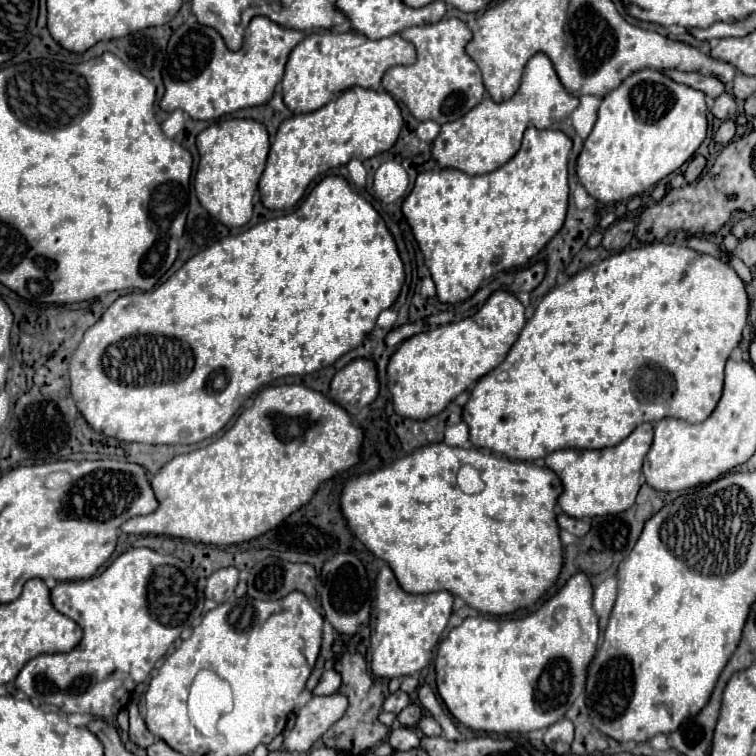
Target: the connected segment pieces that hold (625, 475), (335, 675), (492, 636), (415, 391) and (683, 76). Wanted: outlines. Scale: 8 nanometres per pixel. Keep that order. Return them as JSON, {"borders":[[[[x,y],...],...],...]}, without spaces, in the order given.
{"borders":[[[[640,424],[628,438],[620,444],[602,448],[602,450],[558,450],[546,456],[546,466],[554,470],[562,484],[564,492],[558,498],[560,508],[572,518],[592,518],[592,516],[608,516],[628,510],[640,488],[640,474],[644,456],[652,444],[652,424]]],[[[332,668],[332,670],[326,670],[326,672],[322,674],[318,686],[314,688],[314,694],[326,696],[326,694],[336,692],[340,686],[342,686],[342,676],[340,676],[340,672],[336,672],[336,670]]],[[[576,574],[572,576],[564,588],[558,590],[556,596],[552,596],[548,602],[544,602],[536,612],[524,616],[524,618],[510,618],[510,620],[498,620],[498,618],[484,618],[484,616],[472,616],[466,618],[460,626],[452,628],[448,638],[440,642],[440,646],[436,651],[436,690],[440,694],[440,698],[444,700],[446,708],[452,712],[452,716],[464,724],[466,728],[474,730],[474,732],[494,732],[494,734],[506,734],[506,732],[518,732],[518,734],[528,734],[532,730],[540,730],[540,728],[548,728],[554,722],[562,720],[564,714],[568,712],[568,708],[572,706],[572,702],[578,698],[578,694],[584,692],[586,686],[586,670],[594,658],[596,652],[596,644],[598,644],[598,618],[592,610],[592,586],[586,578],[586,574]]],[[[494,292],[474,316],[404,340],[388,364],[388,388],[396,414],[412,420],[428,420],[440,414],[458,394],[470,390],[506,358],[524,322],[524,306],[516,296]]],[[[668,70],[668,76],[676,82],[682,82],[690,88],[696,88],[696,90],[702,90],[706,96],[710,98],[718,98],[720,94],[726,92],[726,86],[722,82],[718,82],[718,78],[710,78],[710,76],[704,76],[704,74],[698,74],[698,72],[678,72],[678,70]]]]}

